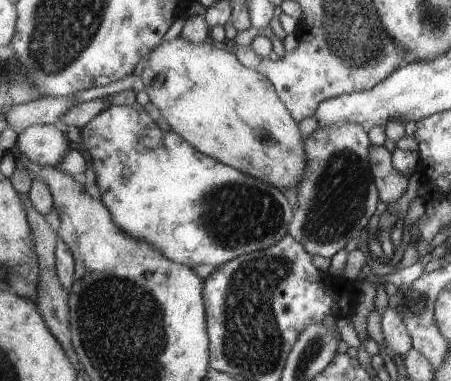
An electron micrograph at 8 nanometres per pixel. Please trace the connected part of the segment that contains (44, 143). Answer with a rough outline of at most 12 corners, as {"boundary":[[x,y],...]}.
{"boundary":[[34,124],[19,131],[20,156],[58,166],[71,149],[64,129]]}

